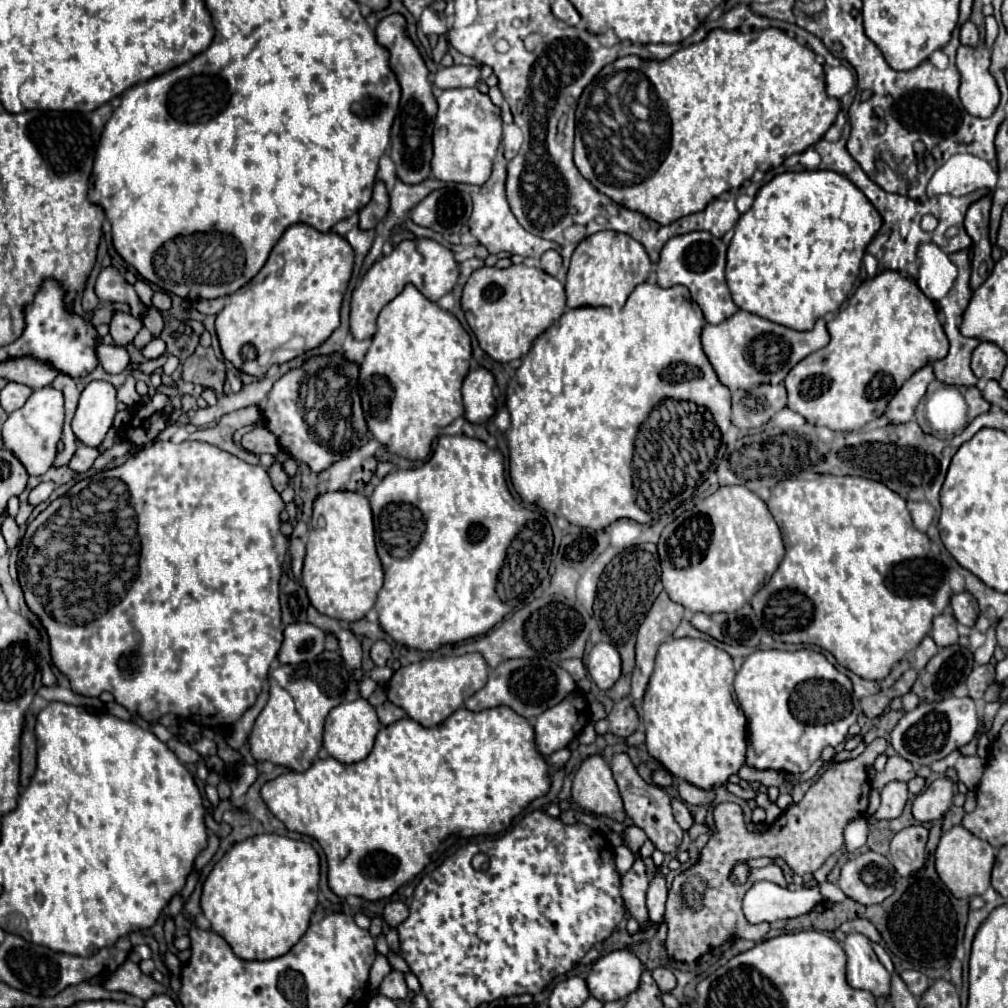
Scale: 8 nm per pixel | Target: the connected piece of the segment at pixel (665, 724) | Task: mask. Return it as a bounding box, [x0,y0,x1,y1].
[642,639,746,787]

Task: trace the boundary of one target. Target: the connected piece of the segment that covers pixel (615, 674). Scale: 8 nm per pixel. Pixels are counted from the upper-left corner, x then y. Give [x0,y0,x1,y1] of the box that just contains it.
[586,643,620,691]

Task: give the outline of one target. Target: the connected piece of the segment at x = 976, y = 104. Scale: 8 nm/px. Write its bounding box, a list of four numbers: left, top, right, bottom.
[956,43,1000,117]

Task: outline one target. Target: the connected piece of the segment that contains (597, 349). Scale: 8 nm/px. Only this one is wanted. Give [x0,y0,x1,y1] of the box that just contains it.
[506,281,730,531]

